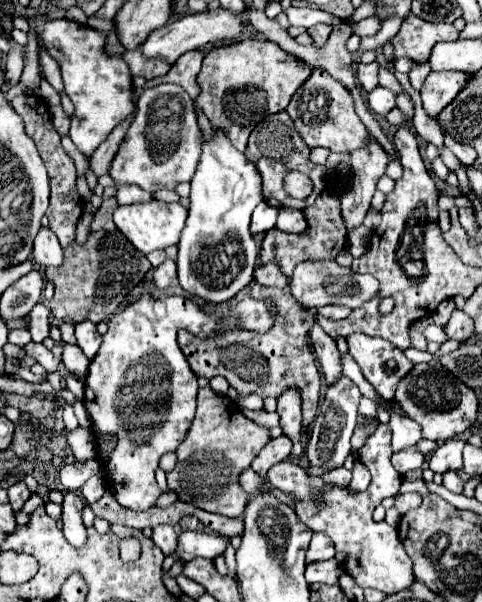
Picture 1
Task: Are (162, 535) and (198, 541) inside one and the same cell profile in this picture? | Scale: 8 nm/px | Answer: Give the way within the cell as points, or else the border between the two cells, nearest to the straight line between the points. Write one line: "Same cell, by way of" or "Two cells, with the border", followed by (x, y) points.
Two cells, with the border (174, 555), (174, 551), (177, 547), (177, 536), (179, 530)

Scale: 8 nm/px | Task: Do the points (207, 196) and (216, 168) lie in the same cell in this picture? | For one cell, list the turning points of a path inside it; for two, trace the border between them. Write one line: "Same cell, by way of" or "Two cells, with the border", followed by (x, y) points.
Same cell, by way of (213, 183)

